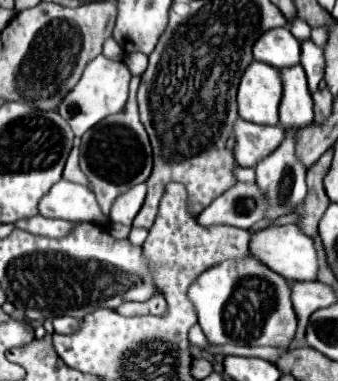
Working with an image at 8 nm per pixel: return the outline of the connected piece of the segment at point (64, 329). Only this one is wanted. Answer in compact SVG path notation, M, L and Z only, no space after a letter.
M61 316L61 318L53 320L53 326L55 326L57 334L69 334L69 332L73 332L79 326L79 322L69 318L69 316Z

